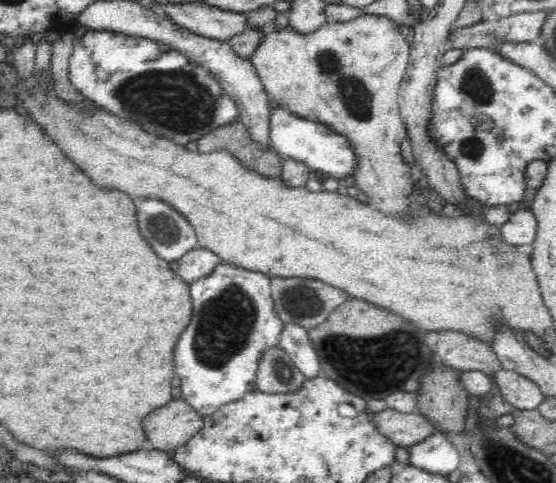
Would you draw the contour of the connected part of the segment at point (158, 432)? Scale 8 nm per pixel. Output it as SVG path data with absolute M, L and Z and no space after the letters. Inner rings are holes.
M181 398L172 400L142 420L146 446L169 455L186 444L202 425L203 419Z

